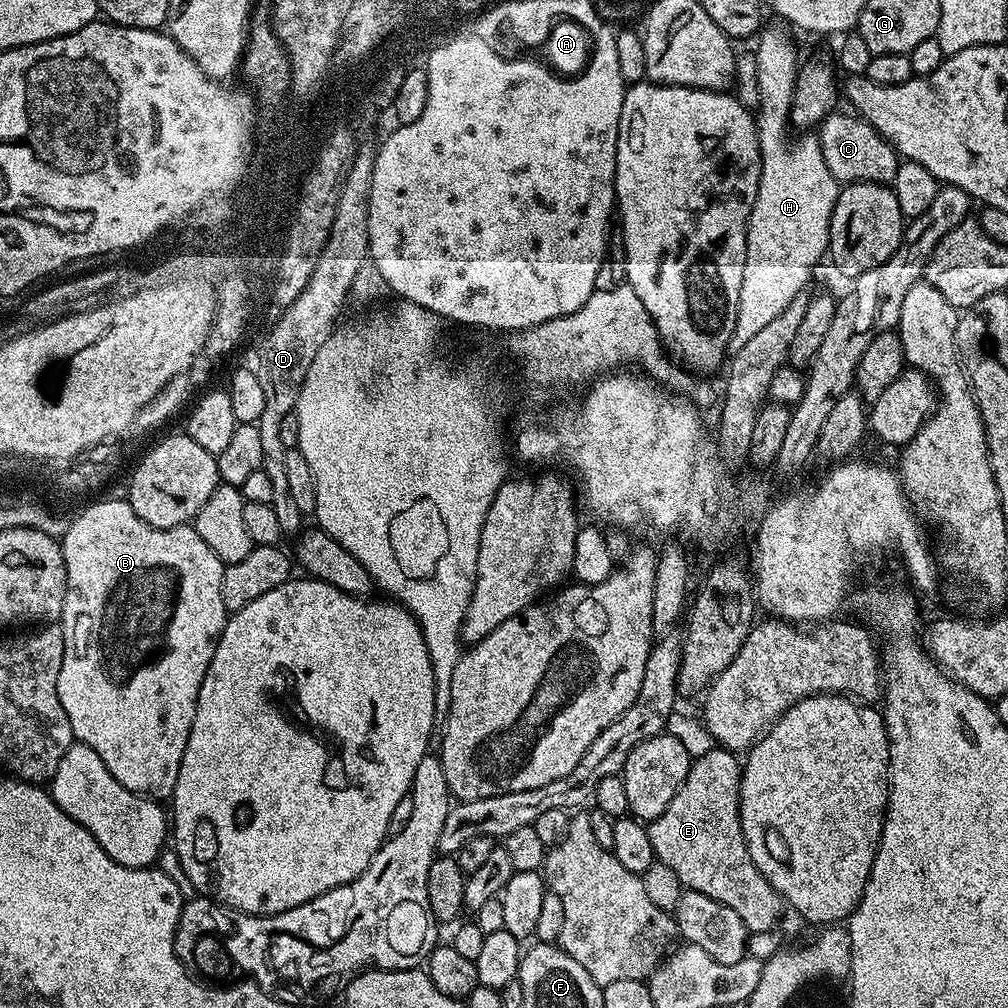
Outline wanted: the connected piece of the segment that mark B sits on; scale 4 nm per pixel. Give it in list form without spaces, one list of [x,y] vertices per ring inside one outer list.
[[[111,498],[82,509],[76,520],[74,516],[67,534],[62,537],[62,547],[68,589],[59,619],[64,629],[64,653],[62,670],[58,670],[58,698],[62,702],[62,710],[66,710],[66,718],[70,718],[73,737],[79,743],[90,746],[90,750],[102,758],[106,770],[110,770],[110,774],[114,774],[126,790],[137,792],[139,796],[151,796],[157,802],[167,801],[178,782],[178,770],[182,770],[182,754],[186,754],[186,742],[190,738],[198,706],[198,690],[202,690],[202,678],[206,678],[206,670],[210,670],[210,658],[214,658],[216,643],[220,641],[224,629],[226,613],[222,602],[222,574],[225,564],[218,554],[214,554],[214,550],[210,550],[210,546],[206,546],[206,542],[202,542],[195,527],[179,524],[173,528],[155,528],[142,522],[127,500]]]

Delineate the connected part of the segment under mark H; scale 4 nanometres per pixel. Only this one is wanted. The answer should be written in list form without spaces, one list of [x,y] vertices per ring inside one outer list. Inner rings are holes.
[[[765,27],[763,31],[759,33],[758,39],[755,41],[756,44],[756,92],[760,95],[760,109],[755,109],[754,115],[756,118],[756,133],[758,134],[758,146],[760,147],[760,181],[758,182],[758,194],[754,198],[754,206],[750,210],[750,218],[748,219],[748,233],[746,234],[746,270],[742,270],[742,290],[740,291],[740,301],[738,302],[738,314],[736,315],[736,331],[734,333],[734,340],[737,345],[745,344],[750,342],[750,338],[754,338],[754,334],[758,334],[758,330],[762,330],[762,326],[766,326],[767,323],[773,321],[774,318],[778,318],[782,314],[782,310],[786,310],[786,306],[790,306],[790,302],[794,299],[798,293],[803,291],[808,285],[808,278],[812,274],[812,267],[819,262],[820,259],[825,259],[827,250],[828,250],[828,235],[830,234],[830,218],[834,214],[834,206],[838,202],[838,194],[842,187],[840,181],[834,178],[834,174],[830,174],[830,169],[826,167],[826,158],[822,158],[822,146],[820,145],[819,139],[812,134],[800,134],[797,140],[791,140],[788,137],[788,132],[790,133],[790,125],[788,123],[788,115],[792,109],[792,95],[794,94],[794,82],[796,81],[796,69],[798,67],[798,59],[796,60],[796,48],[779,32],[776,28]]]

